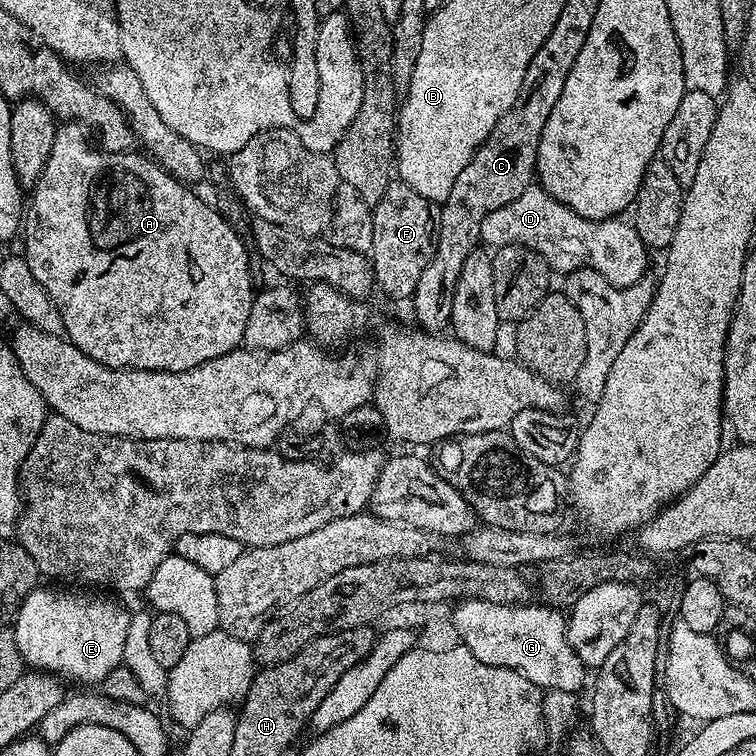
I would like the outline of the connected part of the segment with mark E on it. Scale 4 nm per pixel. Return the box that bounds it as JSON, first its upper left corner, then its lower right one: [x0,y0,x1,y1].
[14,586,132,684]

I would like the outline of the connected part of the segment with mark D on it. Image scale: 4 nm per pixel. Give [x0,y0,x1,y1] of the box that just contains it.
[480,186,649,288]

